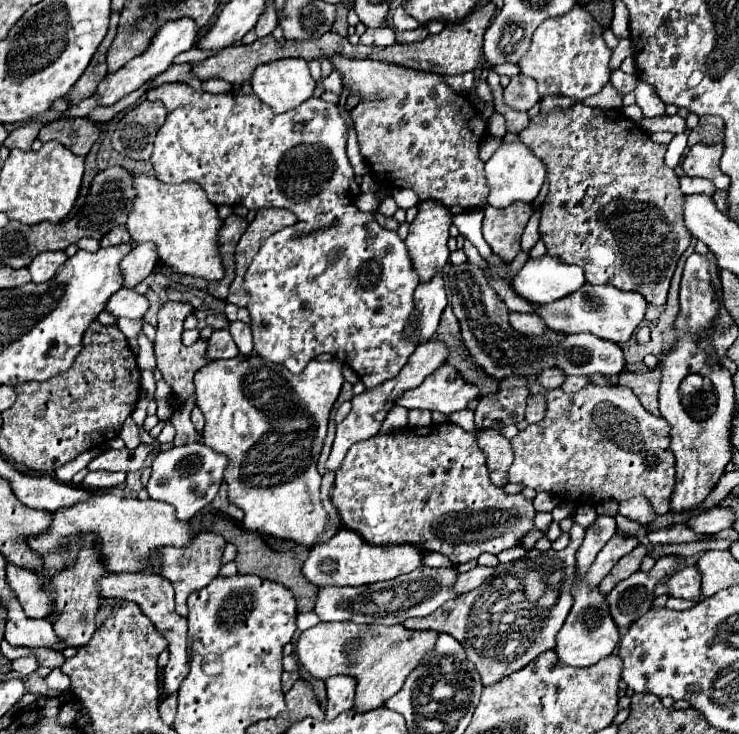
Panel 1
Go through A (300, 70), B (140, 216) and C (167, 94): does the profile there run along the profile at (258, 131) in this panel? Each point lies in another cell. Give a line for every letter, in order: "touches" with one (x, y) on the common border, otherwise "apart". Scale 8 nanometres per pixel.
A: touches (273, 109)
B: touches (192, 181)
C: touches (183, 105)

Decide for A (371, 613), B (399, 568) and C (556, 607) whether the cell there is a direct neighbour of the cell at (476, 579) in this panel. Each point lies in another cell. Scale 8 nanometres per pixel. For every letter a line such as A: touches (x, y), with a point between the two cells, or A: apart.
A: touches (452, 585)
B: apart
C: touches (469, 591)

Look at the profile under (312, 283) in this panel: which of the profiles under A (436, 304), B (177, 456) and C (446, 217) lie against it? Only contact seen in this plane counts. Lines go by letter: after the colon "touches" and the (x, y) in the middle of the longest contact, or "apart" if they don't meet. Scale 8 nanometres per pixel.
A: touches (414, 300)
B: apart
C: touches (411, 261)

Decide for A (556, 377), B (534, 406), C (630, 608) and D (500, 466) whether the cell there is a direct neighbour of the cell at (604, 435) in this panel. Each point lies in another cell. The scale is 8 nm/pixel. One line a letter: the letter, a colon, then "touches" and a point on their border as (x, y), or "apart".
A: touches (547, 387)
B: touches (544, 407)
C: apart
D: touches (513, 459)

